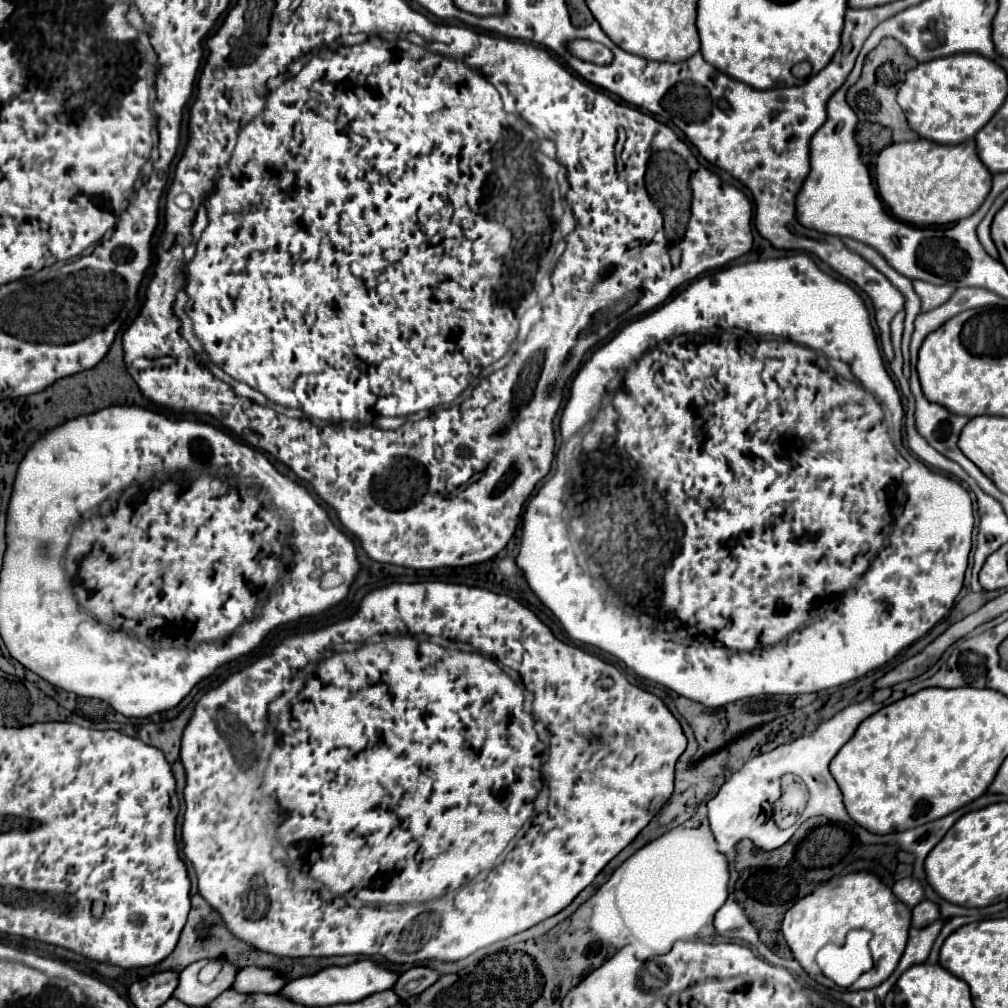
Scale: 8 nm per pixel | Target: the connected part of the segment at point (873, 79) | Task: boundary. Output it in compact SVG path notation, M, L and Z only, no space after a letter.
M882 39L880 45L876 47L876 51L872 51L866 57L864 71L862 71L862 77L858 79L858 83L848 89L848 105L858 115L858 119L874 121L874 123L888 127L892 131L892 139L896 143L918 139L918 135L910 131L906 117L904 117L900 105L896 103L896 93L898 93L900 83L904 81L904 75L916 65L918 65L918 61L906 53L904 45L900 45L896 39Z

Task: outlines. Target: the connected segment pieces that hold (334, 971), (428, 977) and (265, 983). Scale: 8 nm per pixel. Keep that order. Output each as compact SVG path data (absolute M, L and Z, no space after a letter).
M364 959L364 961L356 961L352 965L328 967L314 975L294 979L280 991L280 995L284 995L286 999L292 999L296 1003L304 1003L308 1007L324 1007L324 1005L334 1005L334 1003L356 1003L372 993L392 989L392 983L396 983L398 977L400 977L398 973L386 969L382 963Z
M412 967L398 979L394 991L400 995L400 999L408 999L412 995L420 995L424 989L436 983L436 979L440 979L440 973L436 969Z
M244 967L234 981L234 989L240 993L278 993L286 983L288 979L280 979L280 975L268 967Z

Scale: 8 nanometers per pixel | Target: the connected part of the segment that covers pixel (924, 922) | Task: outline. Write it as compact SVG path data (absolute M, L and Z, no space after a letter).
M922 901L912 909L912 927L928 927L940 917L938 905L932 901Z

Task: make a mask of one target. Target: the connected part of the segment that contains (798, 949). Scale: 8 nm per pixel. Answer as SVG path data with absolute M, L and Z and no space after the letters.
M850 873L844 877L830 879L822 885L818 885L810 895L800 899L792 909L786 911L782 919L782 935L794 955L794 959L802 965L802 969L820 985L824 987L834 987L830 979L826 979L816 965L816 953L826 945L826 943L844 943L846 933L850 929L868 929L872 931L872 939L868 943L874 967L864 973L852 987L850 991L862 991L862 989L872 989L886 981L892 971L896 969L906 941L908 941L908 929L910 929L910 909L900 903L890 887L886 887L876 875L872 873Z

